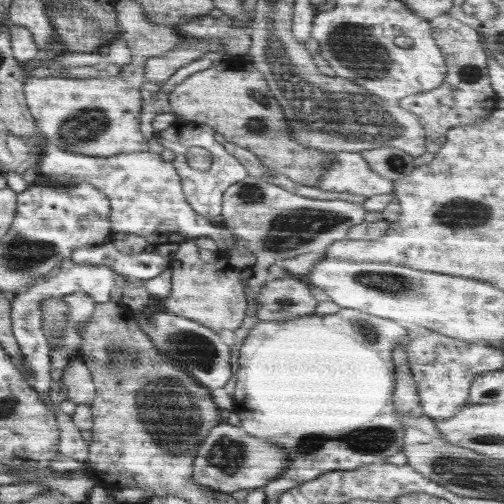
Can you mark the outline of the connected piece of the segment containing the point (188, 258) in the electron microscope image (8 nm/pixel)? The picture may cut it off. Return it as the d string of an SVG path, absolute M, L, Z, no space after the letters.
M236 237L238 248L228 250L228 254L220 252L220 254L224 254L222 258L206 264L199 258L197 242L190 242L190 240L192 239L179 243L176 256L174 260L170 261L170 267L173 270L171 292L162 302L163 310L194 320L216 333L226 329L240 333L249 306L248 296L244 291L244 278L248 280L250 276L253 276L257 257L250 252L244 239Z

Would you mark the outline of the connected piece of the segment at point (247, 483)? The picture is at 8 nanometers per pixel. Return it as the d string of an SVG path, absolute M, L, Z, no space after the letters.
M220 422L211 428L210 434L207 434L196 454L198 456L194 460L190 476L194 478L192 481L225 493L233 493L240 489L264 488L288 465L288 454L284 452L284 448L250 436L242 427L228 422Z

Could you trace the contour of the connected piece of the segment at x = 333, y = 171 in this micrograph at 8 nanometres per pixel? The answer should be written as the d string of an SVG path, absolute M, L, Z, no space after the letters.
M336 152L336 162L322 172L318 186L324 192L348 192L365 197L392 193L393 181L372 171L361 153Z

